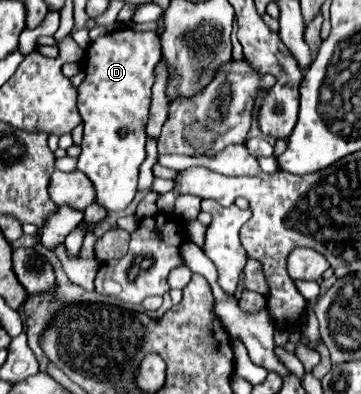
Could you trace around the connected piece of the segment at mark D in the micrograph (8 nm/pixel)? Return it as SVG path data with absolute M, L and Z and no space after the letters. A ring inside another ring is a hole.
M120 27L104 37L92 41L82 57L82 71L86 73L84 81L78 85L78 109L84 121L84 141L82 153L78 157L78 169L92 181L96 189L96 201L108 211L124 211L134 195L138 185L138 167L146 159L146 123L150 109L150 89L154 85L154 69L160 61L160 39L156 31L132 31ZM126 129L122 137L120 131Z

